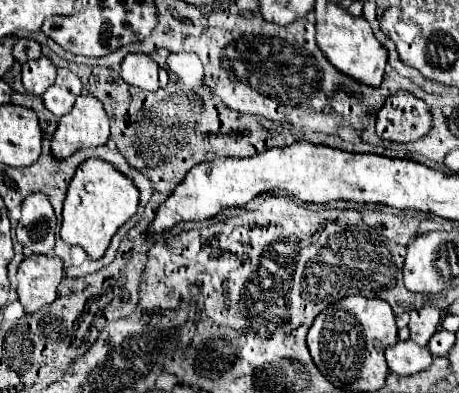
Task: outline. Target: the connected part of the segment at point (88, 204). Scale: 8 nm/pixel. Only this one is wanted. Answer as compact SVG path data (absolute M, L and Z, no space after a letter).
M91 158L79 166L75 172L65 202L63 202L63 220L61 220L61 238L67 244L81 246L91 260L99 260L113 234L123 226L131 216L137 212L139 194L129 178L123 174L117 174L113 166L107 166L107 162Z

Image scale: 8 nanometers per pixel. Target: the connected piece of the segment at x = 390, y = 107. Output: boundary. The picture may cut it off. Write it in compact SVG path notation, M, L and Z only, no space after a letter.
M395 92L377 112L375 132L393 142L421 140L433 128L433 116L427 104L407 92Z

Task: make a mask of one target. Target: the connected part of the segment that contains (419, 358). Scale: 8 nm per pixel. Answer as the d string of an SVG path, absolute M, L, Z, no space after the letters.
M407 340L407 342L397 342L395 346L389 346L385 350L387 366L389 372L393 374L415 374L431 366L431 354L429 350L421 348L419 344Z

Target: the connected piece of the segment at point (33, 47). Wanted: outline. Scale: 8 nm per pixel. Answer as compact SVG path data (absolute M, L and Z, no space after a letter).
M17 38L15 46L13 46L13 58L19 64L25 64L27 60L37 60L37 58L41 58L41 46L35 40Z

